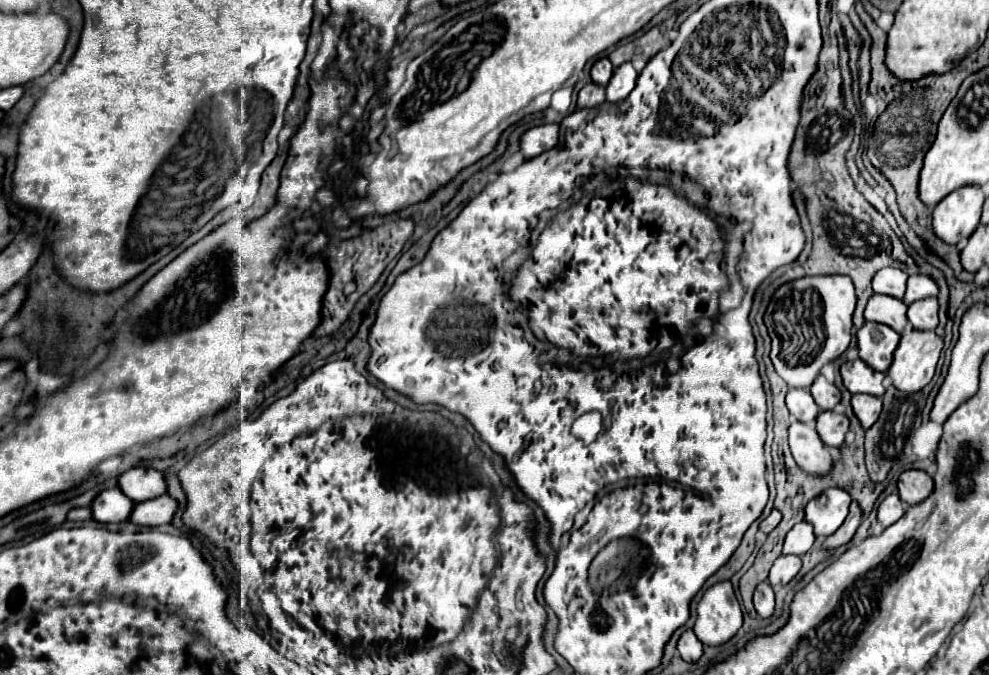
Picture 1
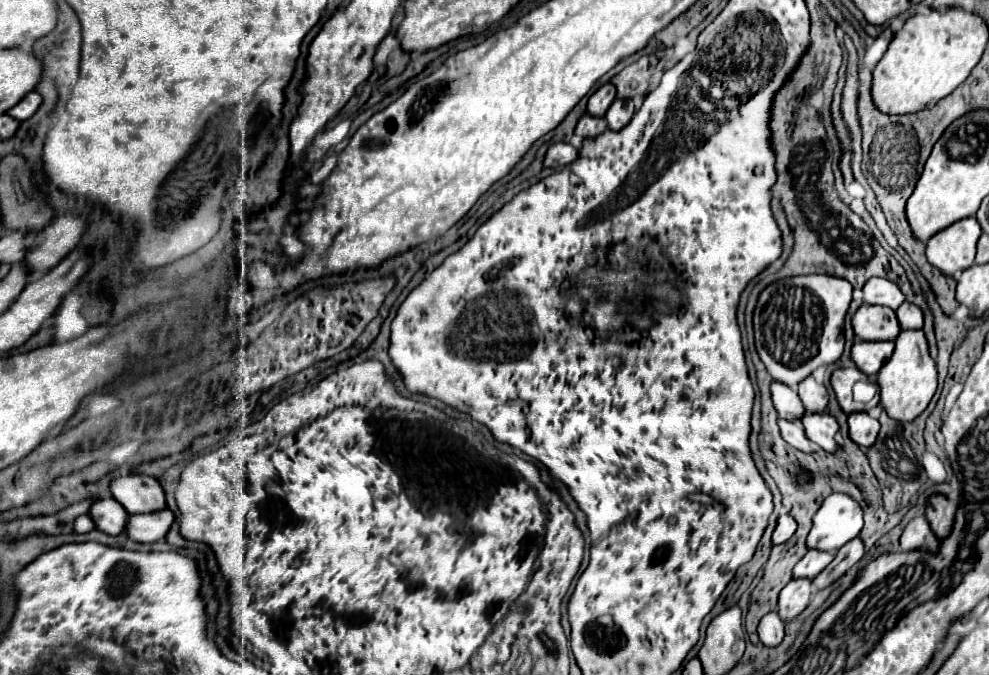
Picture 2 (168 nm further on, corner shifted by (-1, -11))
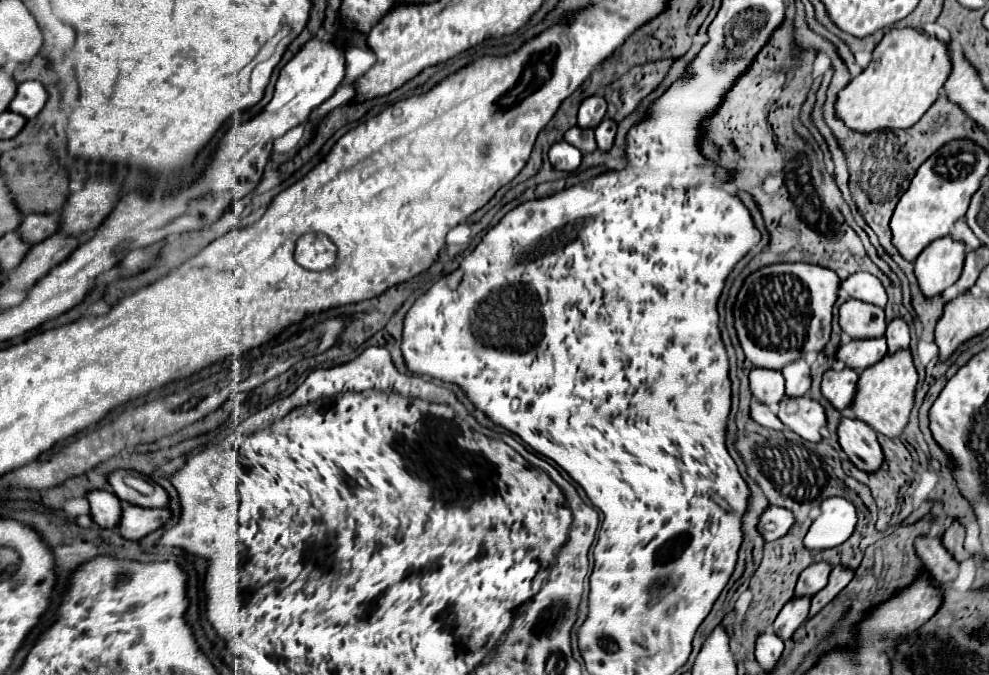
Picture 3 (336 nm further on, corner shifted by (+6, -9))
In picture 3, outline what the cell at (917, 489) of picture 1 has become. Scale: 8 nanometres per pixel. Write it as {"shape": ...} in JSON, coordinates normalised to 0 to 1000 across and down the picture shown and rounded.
{"shape":[[[966,772],[953,793],[953,807],[956,813],[968,828],[968,831],[976,831],[982,825],[980,816],[976,816],[974,810],[974,801],[976,801],[976,784]]]}

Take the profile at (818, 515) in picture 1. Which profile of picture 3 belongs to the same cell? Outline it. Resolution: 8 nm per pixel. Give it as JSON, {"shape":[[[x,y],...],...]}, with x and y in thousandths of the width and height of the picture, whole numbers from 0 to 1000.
{"shape":[[[838,736],[830,745],[830,763],[818,781],[814,810],[820,816],[846,810],[860,796],[865,775],[865,751],[852,736]]]}

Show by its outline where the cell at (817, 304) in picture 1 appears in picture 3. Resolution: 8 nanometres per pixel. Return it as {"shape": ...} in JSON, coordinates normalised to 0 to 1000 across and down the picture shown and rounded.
{"shape":[[[784,390],[759,404],[741,452],[743,487],[753,529],[763,544],[792,547],[810,523],[828,523],[840,496],[834,476],[840,476],[848,419],[844,401],[822,390]]]}

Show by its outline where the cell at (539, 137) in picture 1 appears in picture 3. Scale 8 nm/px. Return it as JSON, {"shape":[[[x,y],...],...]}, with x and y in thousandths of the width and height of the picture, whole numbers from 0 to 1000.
{"shape":[[[567,209],[557,218],[555,239],[561,250],[577,256],[577,253],[583,253],[587,244],[587,224],[581,221],[579,215],[575,215],[573,209]]]}

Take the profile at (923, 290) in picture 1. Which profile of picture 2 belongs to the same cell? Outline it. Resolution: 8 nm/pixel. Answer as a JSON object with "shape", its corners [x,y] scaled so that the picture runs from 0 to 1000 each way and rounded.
{"shape":[[[914,446],[908,461],[908,476],[910,476],[910,484],[912,487],[930,487],[934,481],[934,464],[928,452],[920,449],[920,446]]]}

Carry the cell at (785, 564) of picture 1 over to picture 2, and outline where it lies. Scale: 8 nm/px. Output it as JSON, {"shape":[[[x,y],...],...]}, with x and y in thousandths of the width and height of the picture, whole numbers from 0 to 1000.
{"shape":[[[801,858],[797,861],[797,867],[793,867],[793,873],[789,873],[787,879],[787,911],[791,914],[791,920],[805,914],[819,890],[819,861],[813,858]]]}

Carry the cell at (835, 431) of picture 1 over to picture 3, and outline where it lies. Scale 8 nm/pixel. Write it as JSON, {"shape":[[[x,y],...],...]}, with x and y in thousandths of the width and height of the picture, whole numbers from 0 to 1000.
{"shape":[[[816,585],[806,591],[802,588],[790,591],[786,618],[792,624],[794,633],[798,633],[800,639],[804,639],[816,653],[830,653],[828,636],[834,633],[836,627],[832,603]]]}

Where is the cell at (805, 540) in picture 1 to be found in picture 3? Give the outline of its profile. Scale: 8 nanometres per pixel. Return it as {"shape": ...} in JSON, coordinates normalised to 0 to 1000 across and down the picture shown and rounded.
{"shape":[[[820,834],[810,849],[810,855],[806,861],[806,870],[804,870],[804,881],[806,884],[810,884],[810,881],[822,884],[838,861],[838,846],[840,846],[840,837],[838,834]]]}

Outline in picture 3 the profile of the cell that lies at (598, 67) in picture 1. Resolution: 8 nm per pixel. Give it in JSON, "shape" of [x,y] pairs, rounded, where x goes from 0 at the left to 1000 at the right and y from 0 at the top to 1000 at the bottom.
{"shape":[[[600,141],[596,147],[592,147],[585,159],[585,179],[583,185],[587,191],[602,191],[610,173],[612,173],[612,164],[614,164],[614,153],[608,141]]]}

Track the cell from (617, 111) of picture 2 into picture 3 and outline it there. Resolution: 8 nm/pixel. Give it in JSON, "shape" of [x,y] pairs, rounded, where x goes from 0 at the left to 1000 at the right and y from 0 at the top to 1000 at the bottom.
{"shape":[[[616,173],[610,176],[610,182],[602,191],[602,203],[604,203],[604,215],[608,224],[616,224],[622,212],[622,197],[624,197],[624,185],[616,179]]]}

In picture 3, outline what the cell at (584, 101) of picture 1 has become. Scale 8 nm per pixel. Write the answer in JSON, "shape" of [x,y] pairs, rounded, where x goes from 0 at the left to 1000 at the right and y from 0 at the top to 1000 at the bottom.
{"shape":[[[577,188],[573,197],[571,197],[571,209],[575,209],[579,218],[583,221],[592,221],[594,227],[600,227],[604,221],[604,212],[602,212],[602,200],[598,191],[587,191],[587,188]]]}

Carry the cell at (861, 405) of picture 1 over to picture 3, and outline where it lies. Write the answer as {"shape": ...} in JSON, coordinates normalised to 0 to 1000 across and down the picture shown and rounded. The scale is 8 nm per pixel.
{"shape":[[[850,621],[848,656],[867,695],[875,701],[885,701],[891,695],[893,668],[887,653],[887,641],[869,621]]]}

